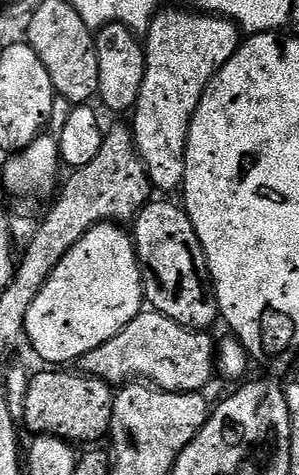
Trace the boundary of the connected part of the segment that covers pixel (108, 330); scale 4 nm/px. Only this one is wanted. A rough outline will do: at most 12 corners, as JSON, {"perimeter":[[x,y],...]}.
{"perimeter":[[88,230],[60,259],[25,340],[77,363],[143,312],[129,232]]}

